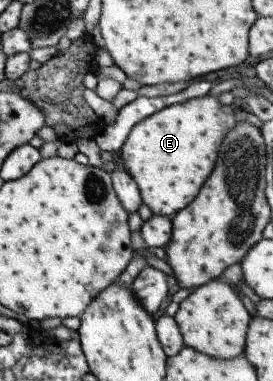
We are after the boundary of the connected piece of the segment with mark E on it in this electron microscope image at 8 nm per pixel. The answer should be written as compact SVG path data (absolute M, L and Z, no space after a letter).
M207 93L204 96L189 98L187 101L165 106L149 117L138 121L130 129L119 149L119 159L126 172L137 184L142 203L147 205L152 215L170 218L192 202L214 168L221 140L235 124L233 109L229 105L219 103L217 96Z

